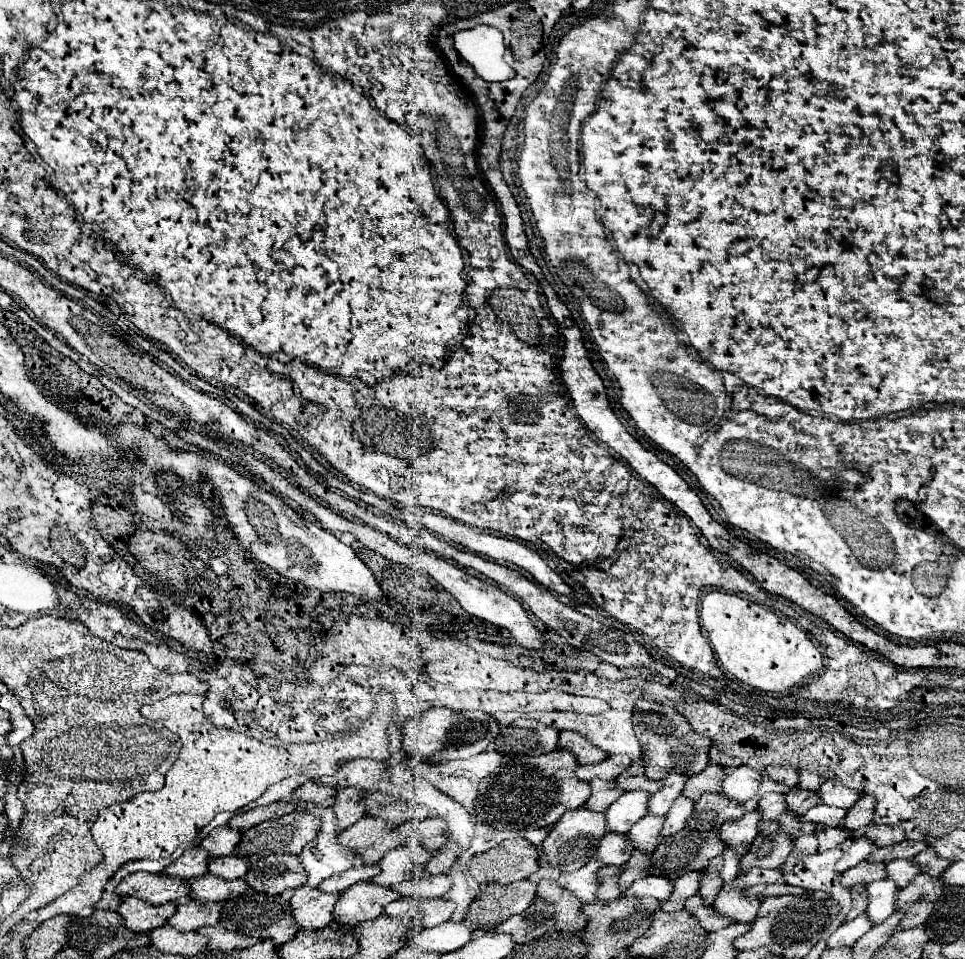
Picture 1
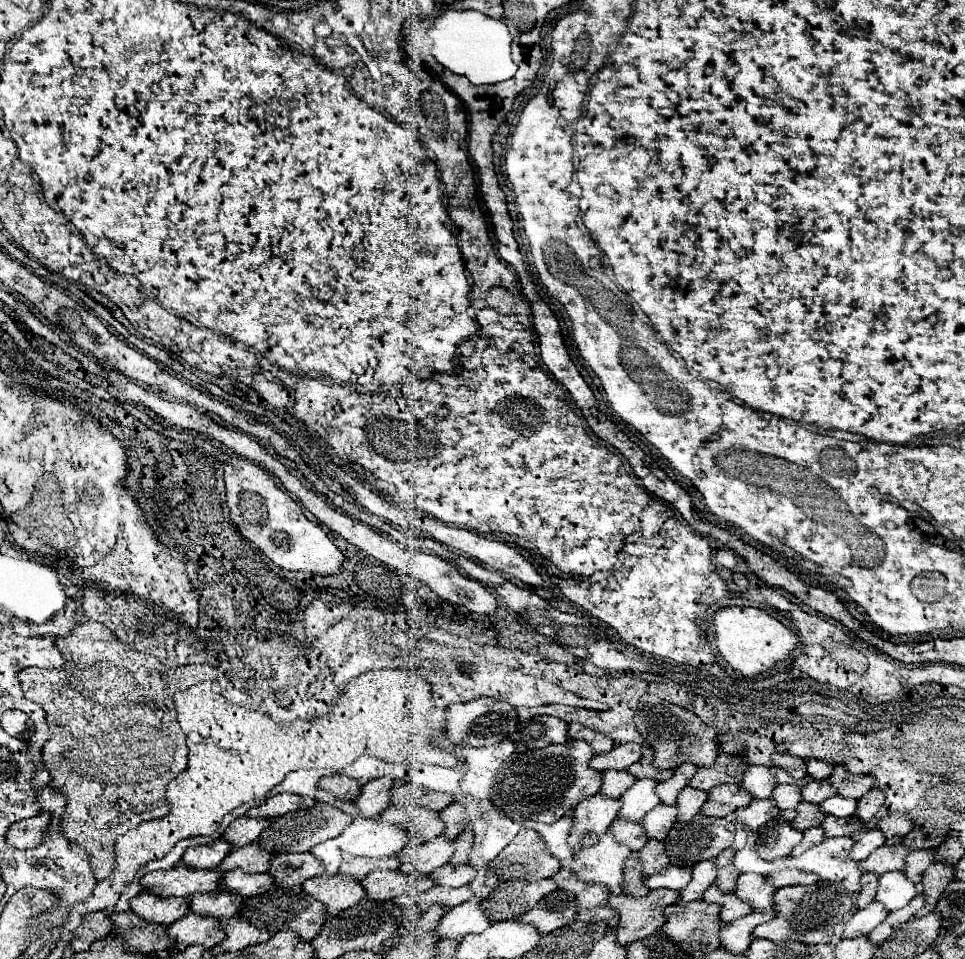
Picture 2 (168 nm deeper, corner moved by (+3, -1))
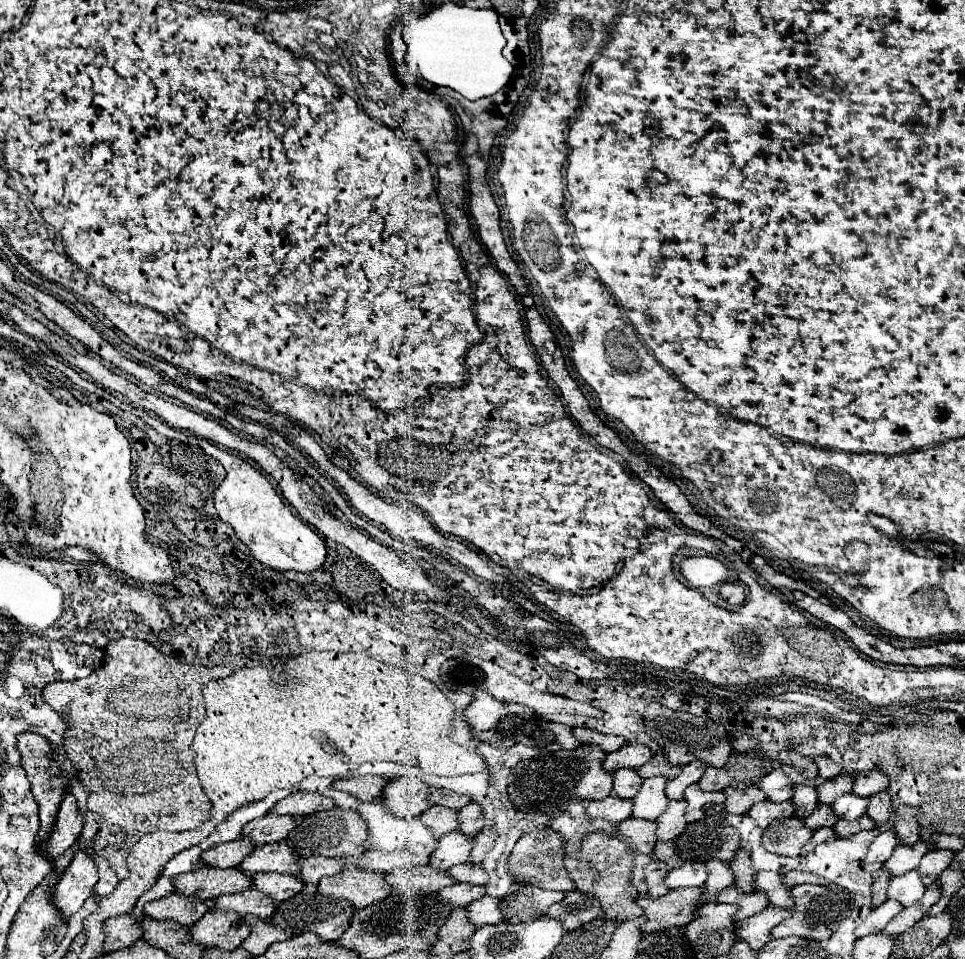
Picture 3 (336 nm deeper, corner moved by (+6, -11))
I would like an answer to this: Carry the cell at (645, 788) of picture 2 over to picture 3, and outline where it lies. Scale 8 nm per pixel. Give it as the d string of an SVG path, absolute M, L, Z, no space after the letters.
M653 777L643 781L639 793L633 797L633 817L655 821L665 811L665 783L665 777Z

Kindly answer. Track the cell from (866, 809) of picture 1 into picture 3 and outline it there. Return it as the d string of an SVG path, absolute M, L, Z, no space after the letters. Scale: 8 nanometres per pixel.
M881 791L881 793L875 793L873 797L869 797L867 815L875 821L877 827L881 827L887 821L889 809L891 809L891 797L887 791Z

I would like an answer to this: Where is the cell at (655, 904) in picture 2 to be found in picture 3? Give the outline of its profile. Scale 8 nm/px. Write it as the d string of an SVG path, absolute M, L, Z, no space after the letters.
M685 887L669 891L657 899L639 897L637 905L643 907L643 915L647 917L645 925L641 927L643 933L665 931L669 927L685 927L691 921L693 911L701 905L701 891L701 887Z

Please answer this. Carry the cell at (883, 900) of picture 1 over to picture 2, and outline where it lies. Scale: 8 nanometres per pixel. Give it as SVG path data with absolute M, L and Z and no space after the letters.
M892 871L892 873L884 873L880 877L876 901L884 903L884 907L888 907L888 911L896 911L896 909L902 909L904 905L908 905L908 901L916 895L918 895L918 885L914 885L904 875L904 871Z

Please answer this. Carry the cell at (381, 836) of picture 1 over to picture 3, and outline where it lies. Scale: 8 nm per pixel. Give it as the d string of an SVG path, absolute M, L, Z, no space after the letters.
M431 807L425 813L421 813L419 819L423 825L429 827L429 831L433 833L435 839L441 839L443 835L459 829L457 811L451 811L447 807Z

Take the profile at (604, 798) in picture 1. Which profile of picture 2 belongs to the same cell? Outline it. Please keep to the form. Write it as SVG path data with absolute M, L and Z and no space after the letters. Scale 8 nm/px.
M608 769L604 771L604 783L600 793L604 797L612 797L612 799L620 799L622 793L634 785L634 775L630 775L628 771L616 771L616 769Z

